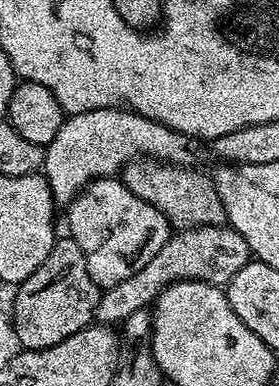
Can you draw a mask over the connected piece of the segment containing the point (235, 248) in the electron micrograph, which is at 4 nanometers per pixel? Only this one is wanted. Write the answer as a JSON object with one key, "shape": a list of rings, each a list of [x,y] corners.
{"shape":[[[218,224],[176,231],[165,246],[161,246],[161,250],[157,250],[141,270],[137,270],[137,274],[129,274],[129,278],[117,282],[117,286],[100,291],[95,320],[104,326],[122,325],[129,314],[137,314],[137,310],[142,308],[150,309],[155,299],[179,280],[200,280],[225,286],[250,259],[252,254],[245,238],[241,238],[233,227]]]}

